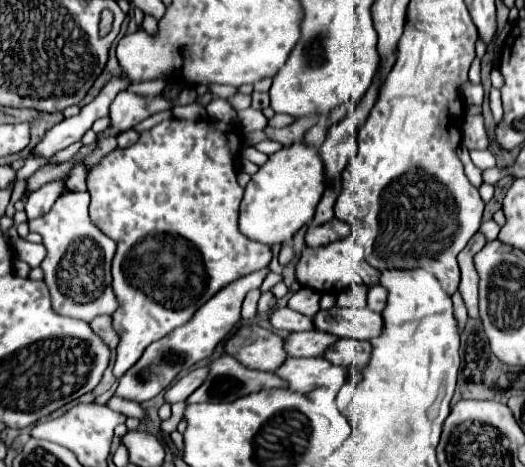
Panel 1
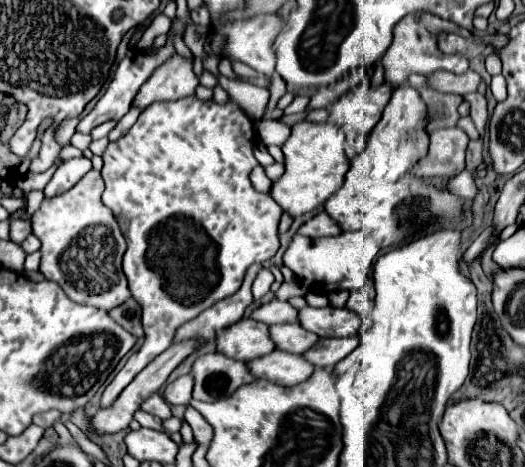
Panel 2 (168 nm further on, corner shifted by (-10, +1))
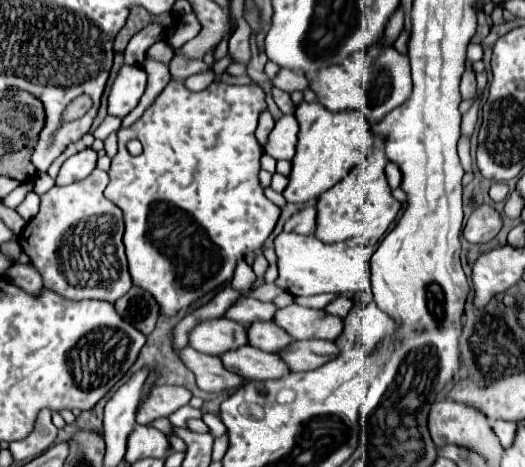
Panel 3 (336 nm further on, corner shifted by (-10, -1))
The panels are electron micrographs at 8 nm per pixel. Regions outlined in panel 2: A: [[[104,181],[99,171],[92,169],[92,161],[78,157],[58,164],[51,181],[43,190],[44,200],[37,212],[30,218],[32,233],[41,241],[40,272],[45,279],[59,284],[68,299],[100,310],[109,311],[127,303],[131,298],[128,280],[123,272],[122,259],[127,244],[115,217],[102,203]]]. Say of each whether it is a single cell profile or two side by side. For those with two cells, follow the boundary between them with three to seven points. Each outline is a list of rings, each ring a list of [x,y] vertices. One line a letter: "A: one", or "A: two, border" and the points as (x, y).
A: two, border (91, 168), (67, 191), (45, 199)

